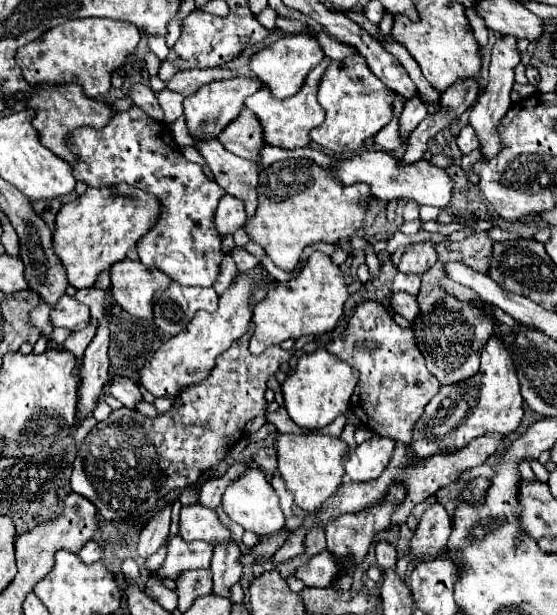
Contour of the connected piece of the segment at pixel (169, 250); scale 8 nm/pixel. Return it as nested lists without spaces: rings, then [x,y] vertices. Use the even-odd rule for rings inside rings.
[[[133,106],[127,112],[117,112],[117,118],[105,130],[77,130],[73,134],[73,150],[79,156],[77,166],[73,166],[75,180],[87,186],[127,182],[159,198],[161,216],[137,244],[139,260],[145,266],[161,270],[183,286],[213,286],[225,258],[213,216],[225,190],[209,180],[199,164],[183,158],[181,148],[175,146],[171,130],[165,124],[151,120],[139,106]]]

